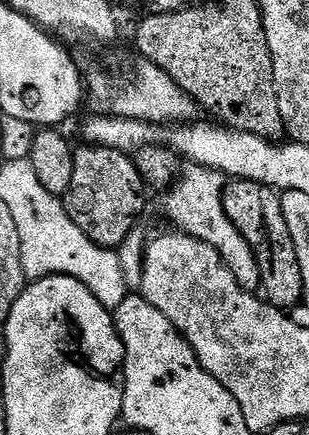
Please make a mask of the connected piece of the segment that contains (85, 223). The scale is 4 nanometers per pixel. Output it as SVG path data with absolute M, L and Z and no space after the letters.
M81 145L74 150L75 177L71 189L64 195L65 212L95 241L95 245L110 249L120 248L127 236L134 234L136 215L145 207L147 188L135 169L132 158L124 151L98 149Z

